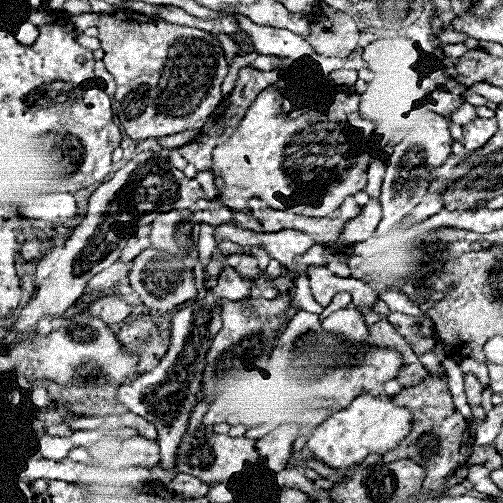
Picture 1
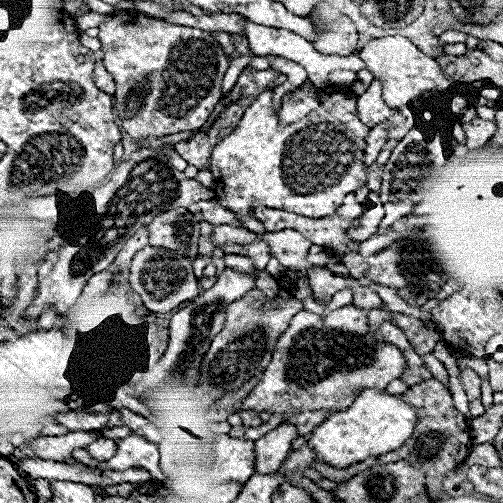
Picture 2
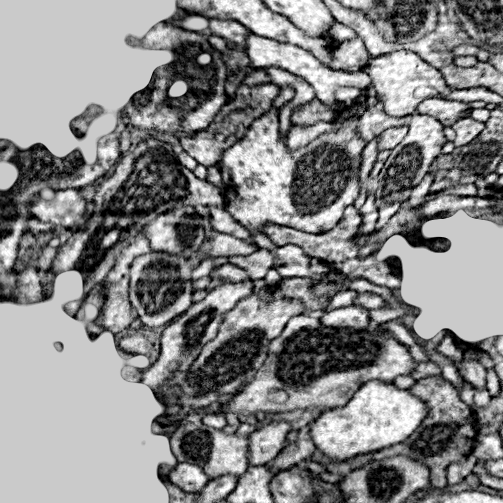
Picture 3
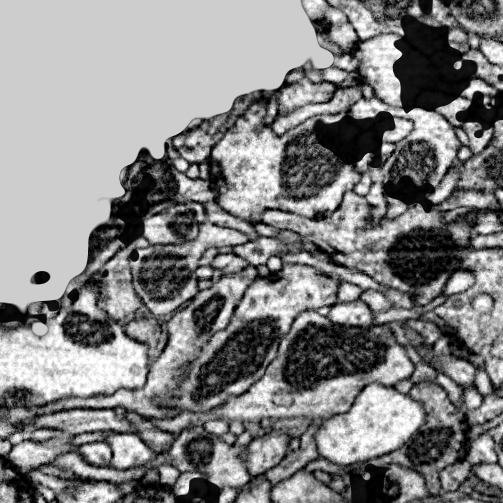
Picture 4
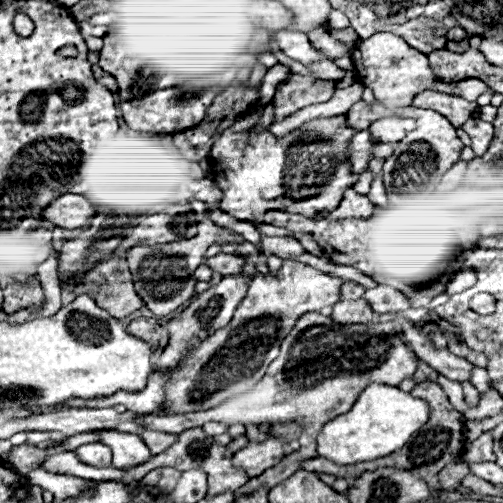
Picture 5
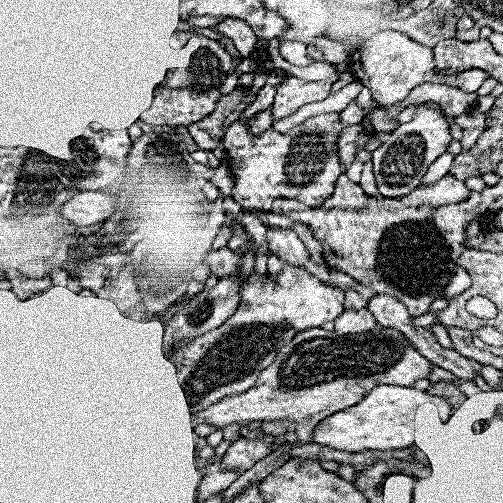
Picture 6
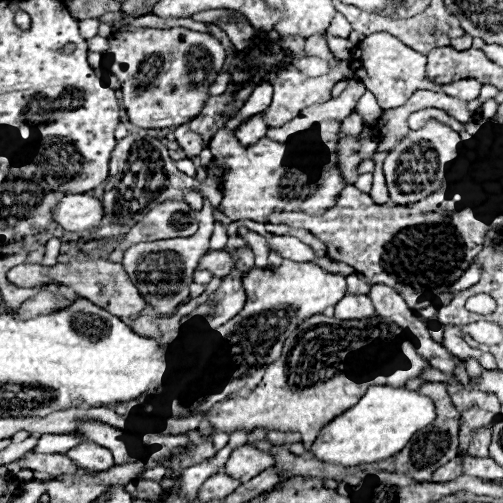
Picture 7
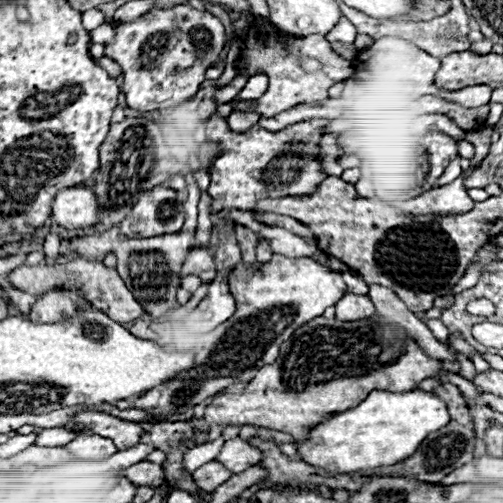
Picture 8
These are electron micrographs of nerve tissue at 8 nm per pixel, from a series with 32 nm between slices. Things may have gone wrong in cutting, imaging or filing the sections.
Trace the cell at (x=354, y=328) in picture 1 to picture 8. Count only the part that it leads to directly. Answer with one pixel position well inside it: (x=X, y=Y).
(x=352, y=307)

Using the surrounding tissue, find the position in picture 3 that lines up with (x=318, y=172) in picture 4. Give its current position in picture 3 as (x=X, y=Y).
(x=324, y=191)

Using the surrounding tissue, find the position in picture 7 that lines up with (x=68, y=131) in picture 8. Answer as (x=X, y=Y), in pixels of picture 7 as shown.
(x=75, y=138)

